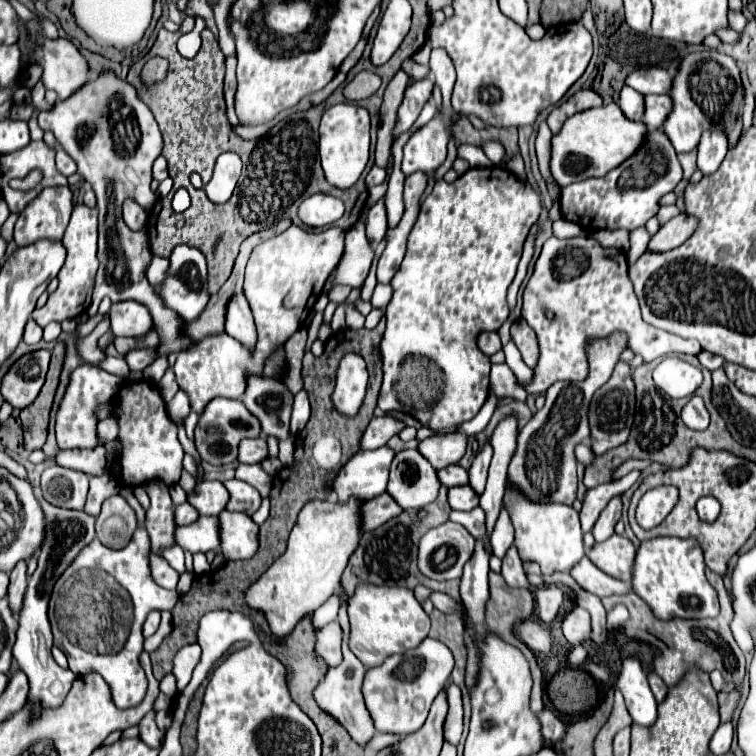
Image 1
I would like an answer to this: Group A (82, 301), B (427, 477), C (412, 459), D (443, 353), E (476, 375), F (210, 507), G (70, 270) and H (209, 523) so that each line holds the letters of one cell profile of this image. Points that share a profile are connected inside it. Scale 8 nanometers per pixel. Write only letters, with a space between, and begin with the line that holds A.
A G
B C
D E
F
H

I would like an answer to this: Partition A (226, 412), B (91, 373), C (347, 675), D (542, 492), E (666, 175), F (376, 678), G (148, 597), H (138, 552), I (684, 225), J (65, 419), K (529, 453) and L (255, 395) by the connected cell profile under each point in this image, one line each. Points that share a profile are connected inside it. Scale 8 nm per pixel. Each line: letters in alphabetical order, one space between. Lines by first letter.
A
B J
C
D K
E
F
G H
I
L

